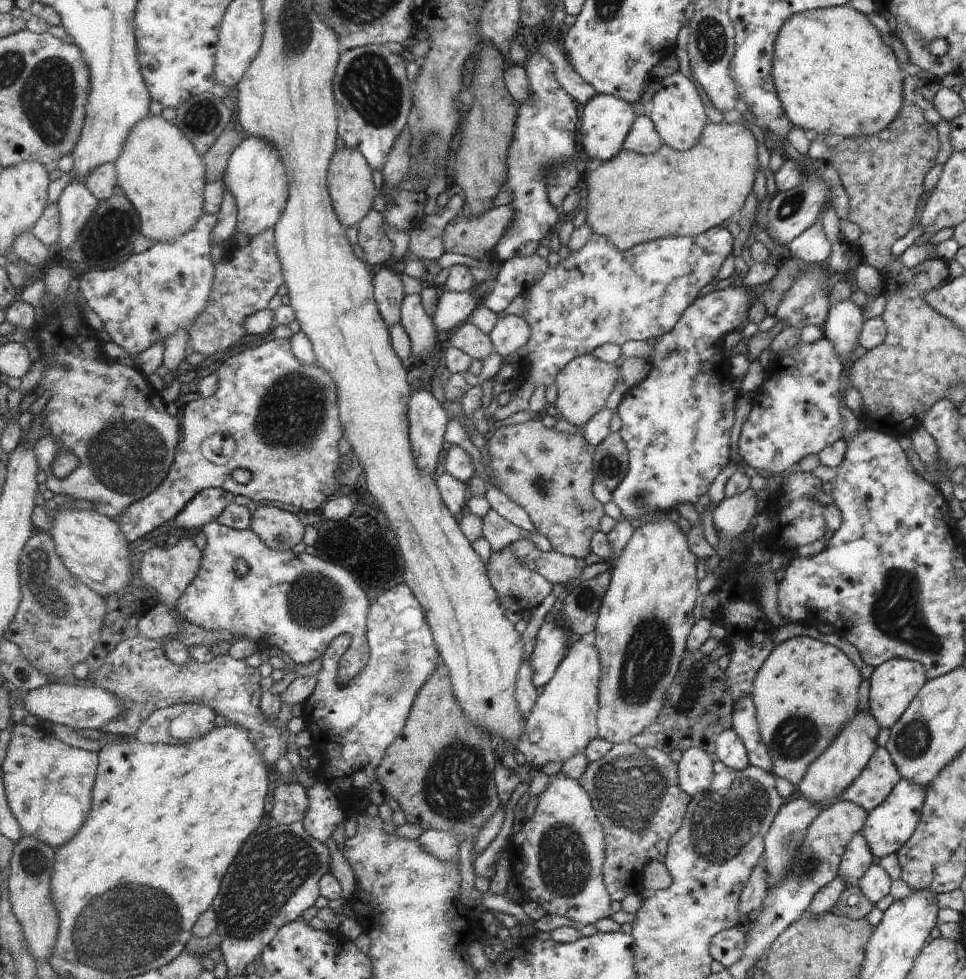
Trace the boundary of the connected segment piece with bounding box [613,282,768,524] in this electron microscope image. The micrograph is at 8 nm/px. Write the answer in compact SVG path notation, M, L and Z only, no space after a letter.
M768 282L760 286L756 286L750 292L750 289L728 287L723 290L714 290L706 296L700 296L691 309L684 314L684 317L680 320L680 323L676 326L675 330L672 330L669 334L660 338L659 342L655 345L655 354L651 358L647 359L647 362L651 365L651 374L648 380L646 380L640 386L628 391L627 396L619 407L620 415L624 422L624 429L621 431L622 437L626 440L629 450L631 451L631 468L626 481L613 493L615 502L622 508L626 518L639 523L639 519L642 516L652 519L656 514L660 512L672 512L676 514L676 506L682 504L682 502L690 502L695 505L700 496L708 492L708 486L712 484L712 480L722 472L722 468L730 462L730 430L732 430L732 422L734 422L734 408L736 408L736 398L739 398L740 391L737 391L732 384L735 381L735 377L730 375L728 368L726 367L726 360L730 360L725 355L725 348L722 347L722 338L728 334L728 332L736 331L736 328L746 320L746 314L748 314L748 302L752 300L752 296L756 296L756 300L760 298L763 292L768 289Z

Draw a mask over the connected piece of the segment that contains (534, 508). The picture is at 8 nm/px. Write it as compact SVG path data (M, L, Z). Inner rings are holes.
M542 420L495 428L489 440L485 462L490 464L499 489L528 512L537 531L552 542L554 551L580 561L593 556L593 540L601 532L600 524L607 515L606 505L592 492L592 486L597 481L597 447L584 434L570 435L556 428L548 428Z

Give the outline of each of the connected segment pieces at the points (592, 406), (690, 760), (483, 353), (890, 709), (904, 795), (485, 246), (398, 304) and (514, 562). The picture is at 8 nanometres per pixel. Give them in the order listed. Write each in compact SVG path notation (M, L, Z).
M594 353L576 358L567 369L560 374L558 380L559 396L555 405L560 410L560 418L565 418L578 427L585 427L590 420L603 412L614 394L616 386L622 382L620 365L603 362Z
M697 747L684 752L679 762L679 774L680 785L693 798L711 789L712 776L715 776L707 752Z
M467 321L457 328L451 338L455 348L464 350L474 359L488 360L494 352L497 352L495 343L488 334L484 334L476 324Z
M891 659L878 666L870 680L870 710L880 729L892 729L908 710L910 702L924 687L926 676L920 662L907 659Z
M902 777L884 802L867 814L861 832L873 856L882 858L893 853L897 854L898 850L912 837L921 820L925 792L926 788Z
M513 204L491 209L476 217L458 216L446 228L446 251L482 261L504 239L514 218Z
M382 268L375 276L376 301L390 328L402 323L402 304L407 298L406 292L404 292L405 283L402 279L399 274L388 268Z
M511 547L503 552L493 552L488 561L489 576L494 588L500 594L500 601L505 609L523 613L540 606L554 592L554 584L542 574L533 572L520 562L513 554Z

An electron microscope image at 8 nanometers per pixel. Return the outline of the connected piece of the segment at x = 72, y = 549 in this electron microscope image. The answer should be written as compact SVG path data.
M102 509L58 511L53 521L51 536L63 562L72 573L99 594L122 593L124 584L132 584L130 542L116 518L112 519Z

